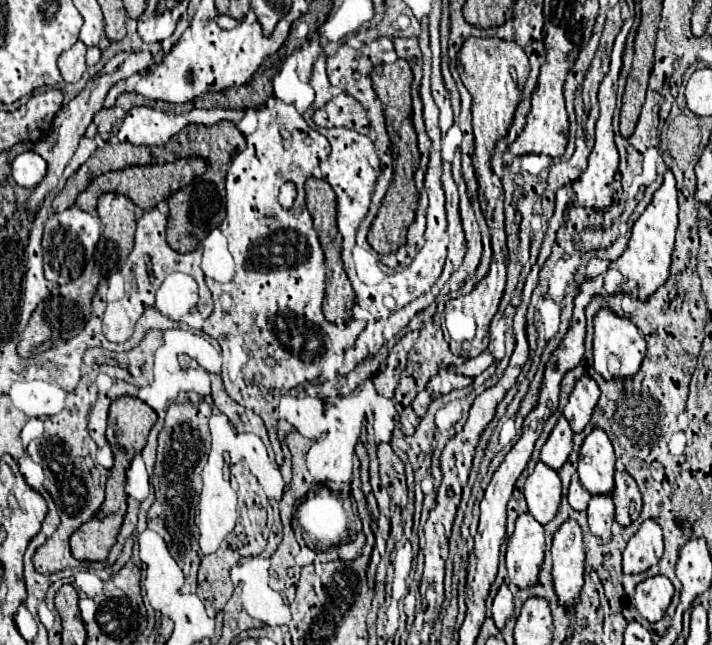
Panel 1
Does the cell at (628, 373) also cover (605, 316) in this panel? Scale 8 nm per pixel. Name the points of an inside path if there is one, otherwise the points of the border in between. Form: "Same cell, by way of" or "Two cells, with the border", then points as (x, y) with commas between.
Same cell, by way of (623, 344)

